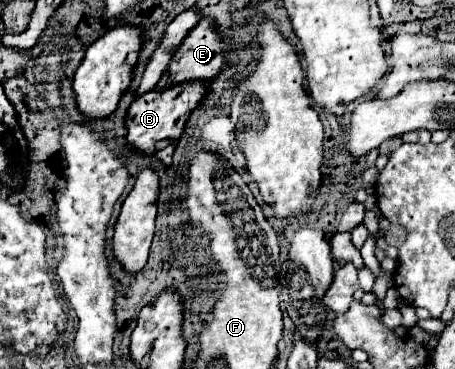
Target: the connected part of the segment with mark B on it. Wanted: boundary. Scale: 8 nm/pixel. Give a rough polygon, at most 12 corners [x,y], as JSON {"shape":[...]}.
{"shape":[[205,82],[147,92],[125,116],[127,144],[171,164]]}

